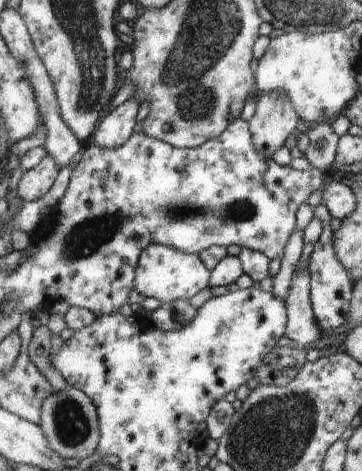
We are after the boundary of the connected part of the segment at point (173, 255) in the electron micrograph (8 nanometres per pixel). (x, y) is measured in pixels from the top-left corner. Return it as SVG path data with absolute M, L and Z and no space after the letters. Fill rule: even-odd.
M151 244L151 250L143 254L143 262L139 263L139 294L145 297L157 298L161 303L173 300L191 300L197 292L211 284L211 274L199 255L187 253L162 244Z

